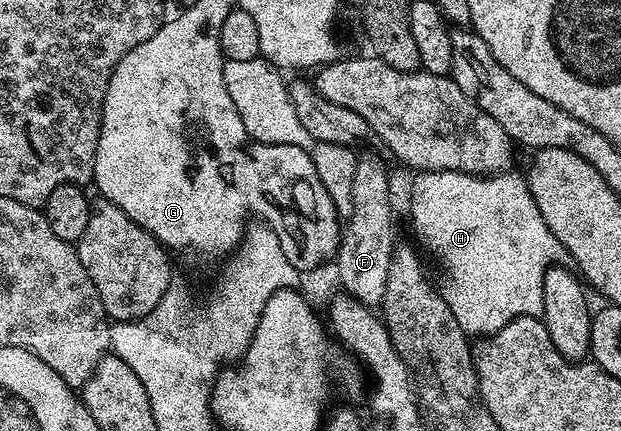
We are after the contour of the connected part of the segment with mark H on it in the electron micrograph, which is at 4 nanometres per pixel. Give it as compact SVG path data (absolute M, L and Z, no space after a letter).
M421 171L414 176L417 178L414 179L413 186L409 189L410 195L417 197L417 206L413 209L413 229L417 232L418 239L433 252L434 259L441 264L441 269L445 272L445 282L439 285L441 297L447 303L447 307L451 307L451 315L455 315L459 327L463 327L465 334L473 339L476 339L477 336L481 336L481 339L488 338L503 327L507 327L507 323L511 323L511 319L516 317L541 317L545 272L549 266L558 264L566 256L564 247L558 243L555 235L551 235L547 223L543 223L543 215L539 215L539 207L535 207L535 199L529 191L526 178L522 174L520 177L519 174L513 172L506 171L496 175L474 175L459 171Z

